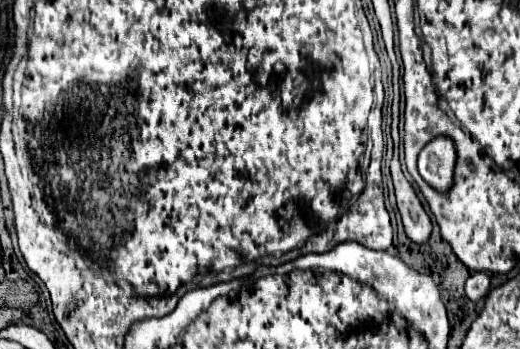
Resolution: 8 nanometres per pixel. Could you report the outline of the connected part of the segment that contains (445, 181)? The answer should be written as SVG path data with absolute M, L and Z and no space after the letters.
M448 137L434 139L418 155L418 171L436 189L446 191L452 183L452 171L456 163L454 145Z

